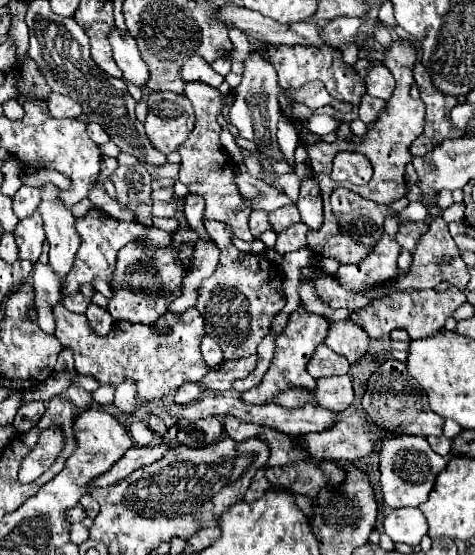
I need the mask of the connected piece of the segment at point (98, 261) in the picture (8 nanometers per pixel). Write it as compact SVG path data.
M92 209L86 217L78 219L76 221L76 231L82 239L82 245L76 253L76 261L74 261L74 267L70 269L68 277L66 277L66 295L72 295L72 293L78 293L80 291L80 285L82 283L92 283L96 277L98 279L104 279L104 281L112 281L112 273L114 273L114 267L116 267L116 253L130 241L136 241L136 239L142 239L146 241L148 245L170 245L170 233L162 231L162 229L146 229L142 223L136 223L136 221L130 221L130 223L124 223L124 221L118 221L118 219L112 219L110 215L106 215L104 211L100 209Z

